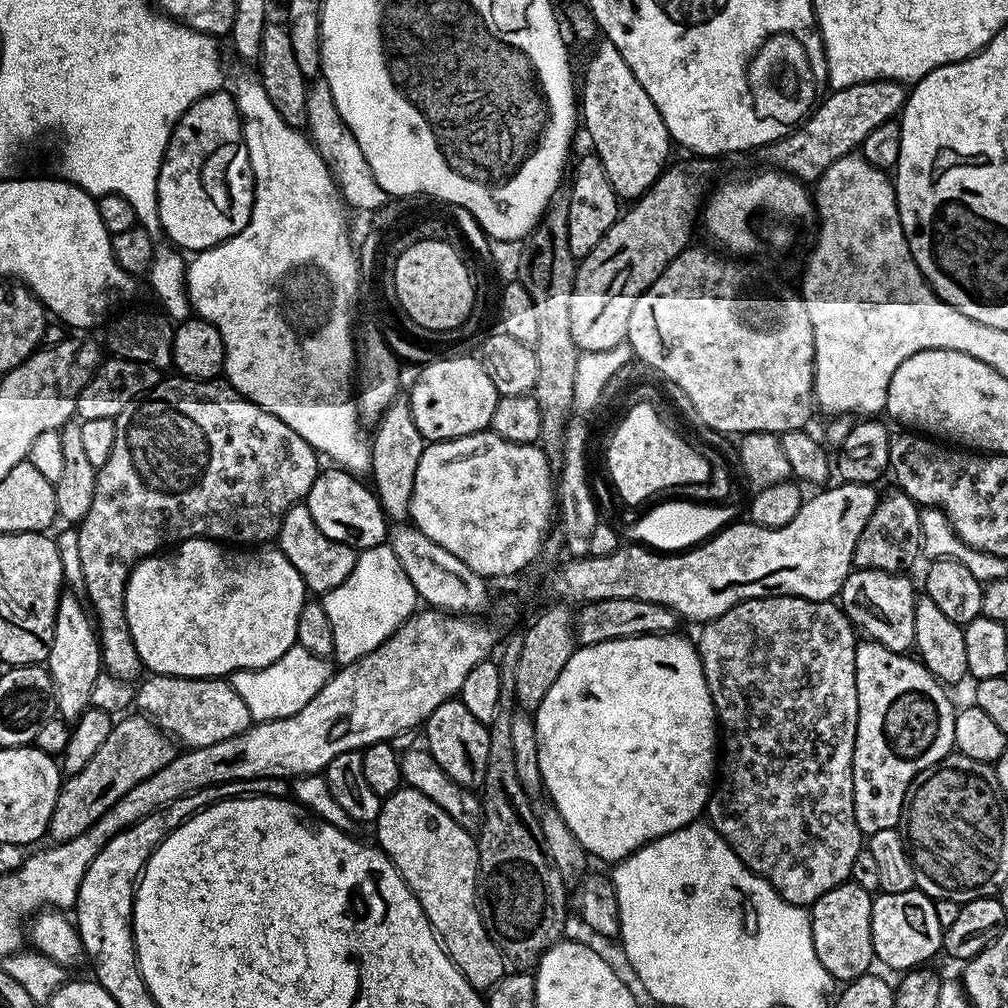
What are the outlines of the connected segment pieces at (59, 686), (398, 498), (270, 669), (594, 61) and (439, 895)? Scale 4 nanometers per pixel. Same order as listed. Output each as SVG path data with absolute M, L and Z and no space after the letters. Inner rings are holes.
M61 595L54 618L54 642L50 646L50 654L46 667L52 676L52 685L56 695L55 711L59 719L75 722L81 714L91 705L91 691L94 682L102 671L100 662L100 640L93 619L85 601L79 595Z
M398 398L375 421L376 433L371 433L372 466L370 469L371 487L376 493L376 501L384 515L392 522L409 519L410 498L414 492L414 474L418 474L418 462L426 447L424 435L414 422L412 408L407 399Z
M294 646L290 650L286 650L286 654L282 654L282 658L278 658L270 666L245 668L239 672L233 672L230 683L237 694L246 702L253 721L277 720L278 718L286 718L290 714L298 714L298 710L302 710L302 706L306 706L306 702L310 702L310 698L314 698L314 694L318 694L318 690L322 690L322 686L334 671L333 665L330 666L328 663L329 661L325 657L315 656L310 654L310 650Z
M607 38L601 39L596 46L596 53L589 58L588 69L584 72L582 128L583 131L584 128L588 131L588 136L592 139L591 151L602 162L602 170L606 170L606 178L610 178L610 186L616 192L617 197L621 201L632 202L647 192L649 186L660 177L661 172L669 163L670 137L666 130L666 122L662 122L662 114L658 114L658 106L650 102L650 94L646 94L646 90L642 90L642 82L634 78L618 46L611 44Z
M401 786L393 796L383 797L380 813L374 825L374 831L376 831L375 843L381 851L391 858L394 866L400 871L402 878L408 883L410 890L414 894L414 898L418 898L418 902L426 914L426 918L430 922L433 932L436 933L440 943L444 945L444 953L452 959L454 966L464 975L466 982L470 982L472 988L477 990L493 988L493 986L506 975L506 961L503 954L500 952L499 946L495 944L490 934L487 932L477 904L476 871L478 870L479 860L478 850L476 849L477 837L473 835L473 833L466 831L462 826L458 826L458 822L454 822L454 818L450 818L450 814L446 814L446 810L442 810L442 806L434 806L434 802L430 802L430 798L426 798L426 794L422 794L418 790L414 790L407 786Z

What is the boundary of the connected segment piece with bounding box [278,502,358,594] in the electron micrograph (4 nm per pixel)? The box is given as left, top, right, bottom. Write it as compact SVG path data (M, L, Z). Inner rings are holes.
M304 502L286 510L280 523L278 547L282 554L286 554L286 558L290 558L290 566L298 570L305 589L312 594L323 594L334 590L334 586L342 586L342 582L350 578L358 555L357 549L326 538L326 534L318 530L314 518L308 512L307 503Z

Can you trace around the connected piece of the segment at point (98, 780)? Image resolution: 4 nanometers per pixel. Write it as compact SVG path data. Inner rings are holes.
M132 715L117 719L106 742L98 746L98 754L94 754L94 758L86 762L82 771L71 773L61 783L47 830L47 835L53 836L53 841L78 838L78 834L82 834L98 818L102 818L102 814L106 814L106 810L110 810L110 806L114 806L118 798L134 790L138 782L158 774L162 766L166 766L177 756L177 745L168 733L156 727L147 716Z

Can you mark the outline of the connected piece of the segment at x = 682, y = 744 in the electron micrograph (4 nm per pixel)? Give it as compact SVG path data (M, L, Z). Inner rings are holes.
M680 635L635 636L577 647L566 662L562 674L558 674L554 686L546 690L546 698L542 698L536 707L534 721L537 730L538 770L541 771L543 791L552 795L551 807L556 808L562 818L566 818L566 826L574 830L574 838L578 838L589 857L596 859L597 856L600 860L611 862L622 861L651 840L662 838L674 830L682 830L687 824L697 823L708 807L708 798L714 787L714 773L718 768L716 708L712 705L710 690L706 686L697 645Z

